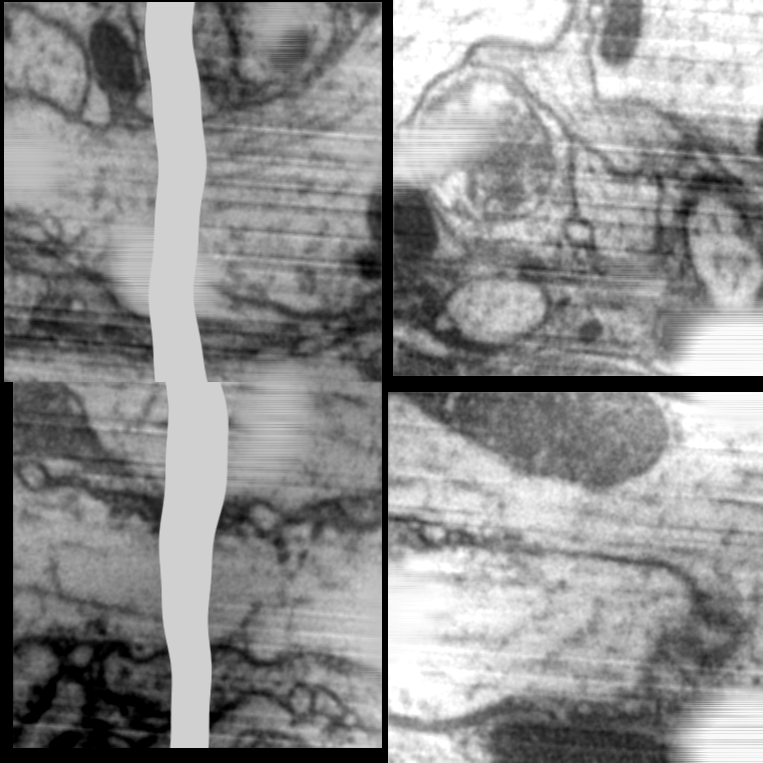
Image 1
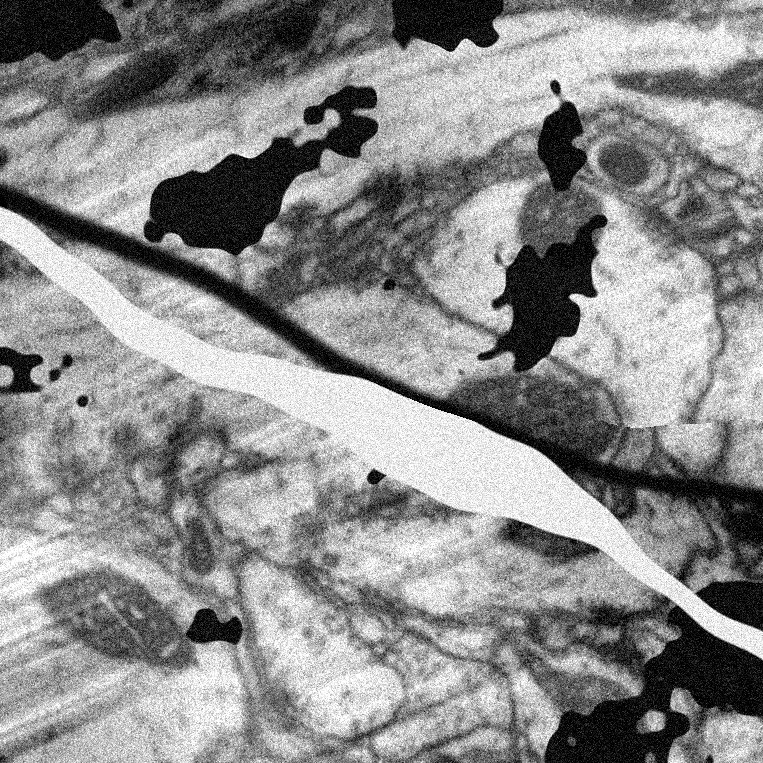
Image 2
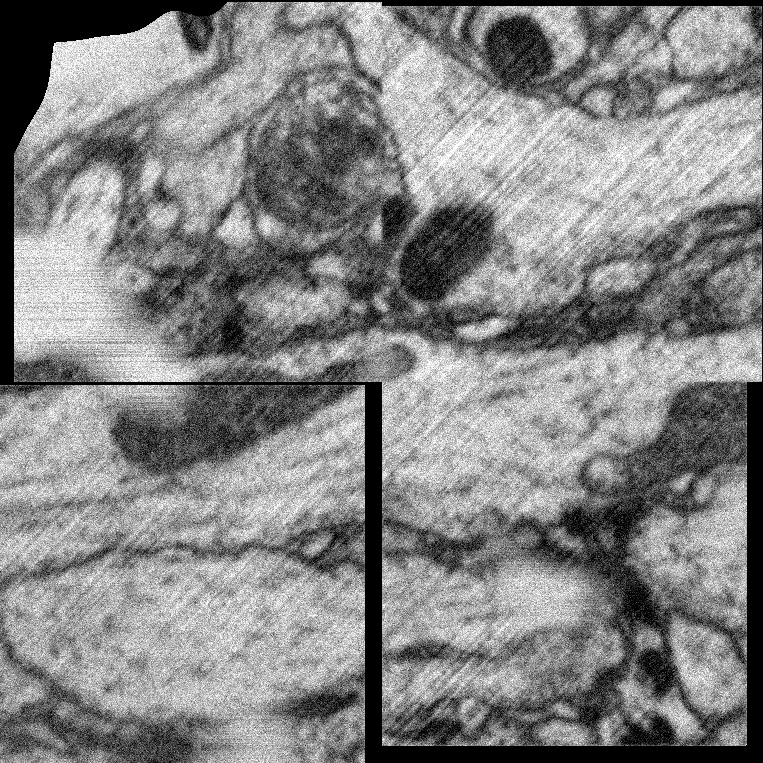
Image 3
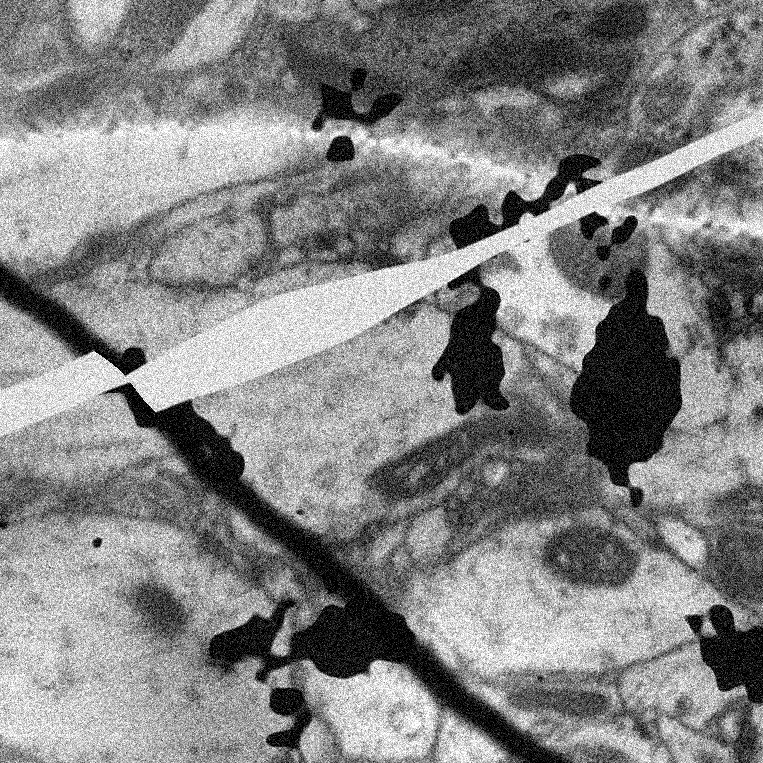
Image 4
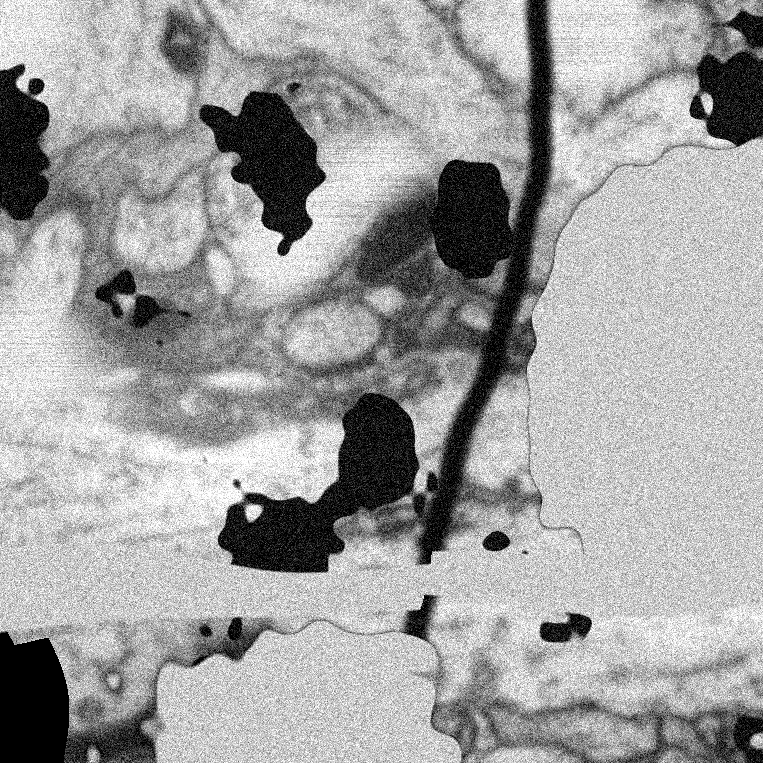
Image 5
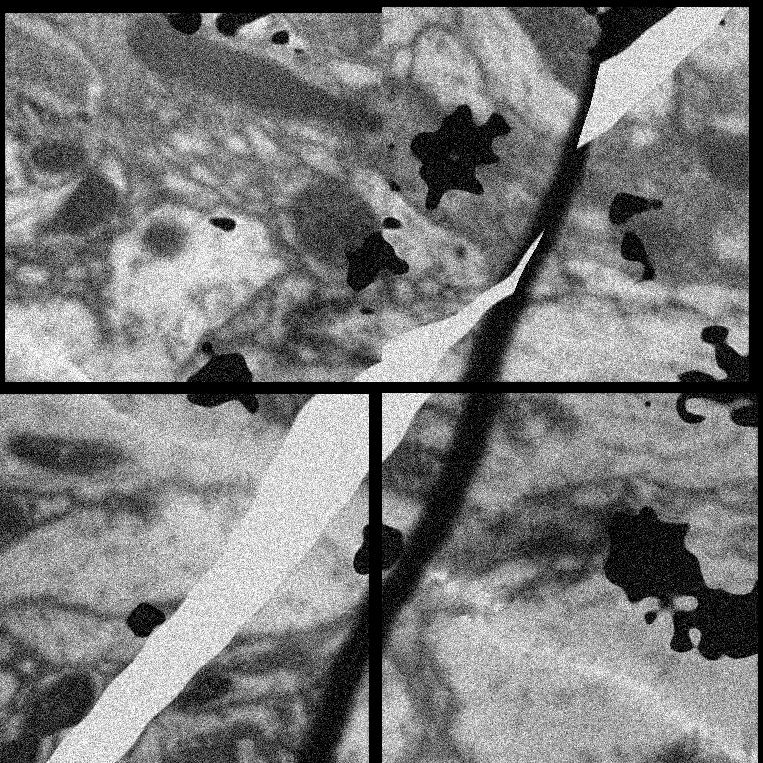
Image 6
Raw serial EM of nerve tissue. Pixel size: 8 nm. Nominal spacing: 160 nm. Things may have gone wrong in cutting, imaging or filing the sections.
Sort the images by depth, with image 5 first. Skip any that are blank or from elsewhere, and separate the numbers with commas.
5, 1, 3, 6, 4, 2

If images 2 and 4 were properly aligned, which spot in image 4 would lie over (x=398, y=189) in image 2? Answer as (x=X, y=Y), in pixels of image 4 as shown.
(x=408, y=179)

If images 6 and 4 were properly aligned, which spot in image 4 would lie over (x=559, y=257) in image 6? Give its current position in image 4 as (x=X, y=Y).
(x=178, y=240)

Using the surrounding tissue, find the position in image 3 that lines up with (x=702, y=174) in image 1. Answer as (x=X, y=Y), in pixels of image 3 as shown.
(x=106, y=182)

